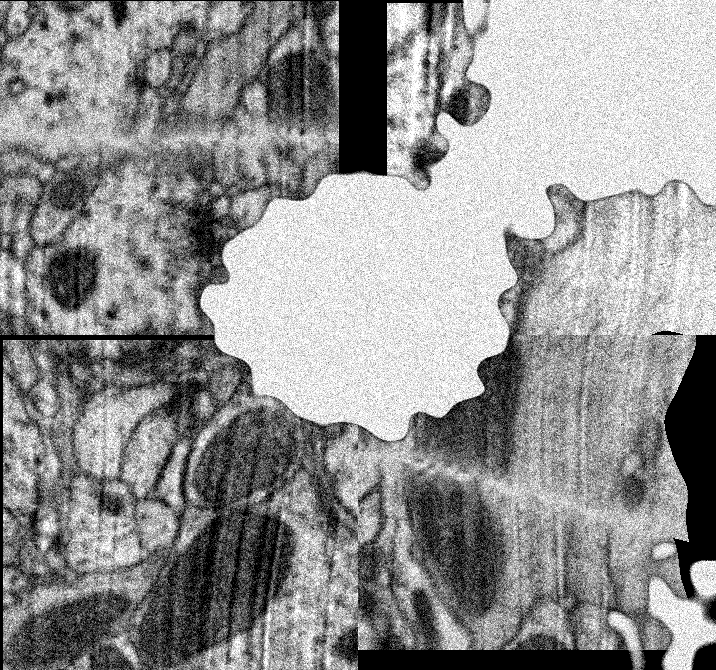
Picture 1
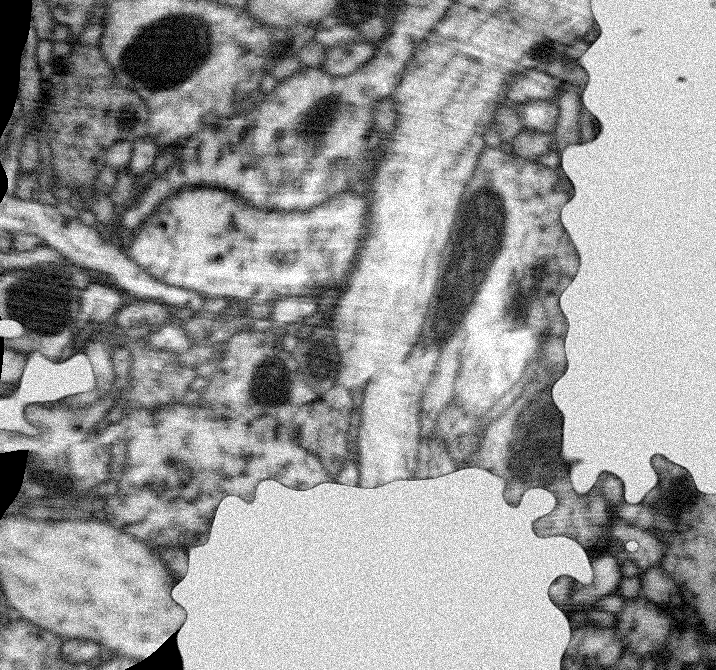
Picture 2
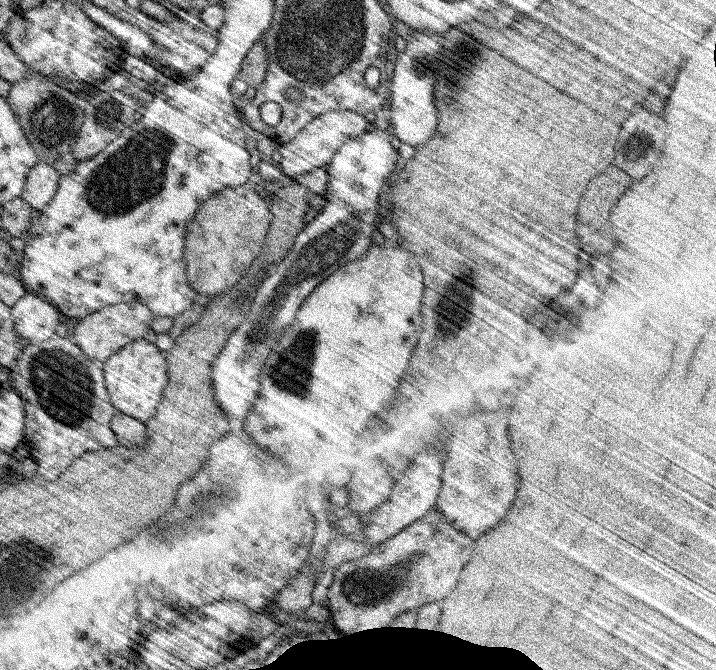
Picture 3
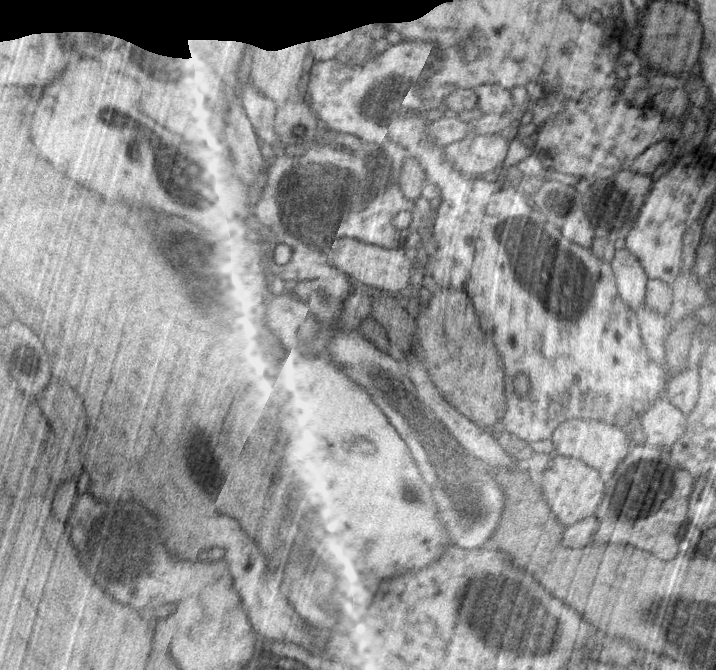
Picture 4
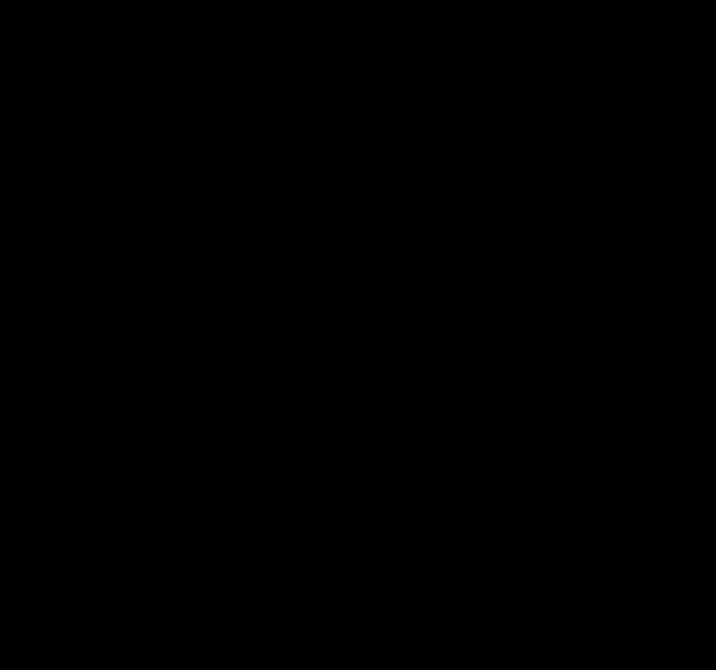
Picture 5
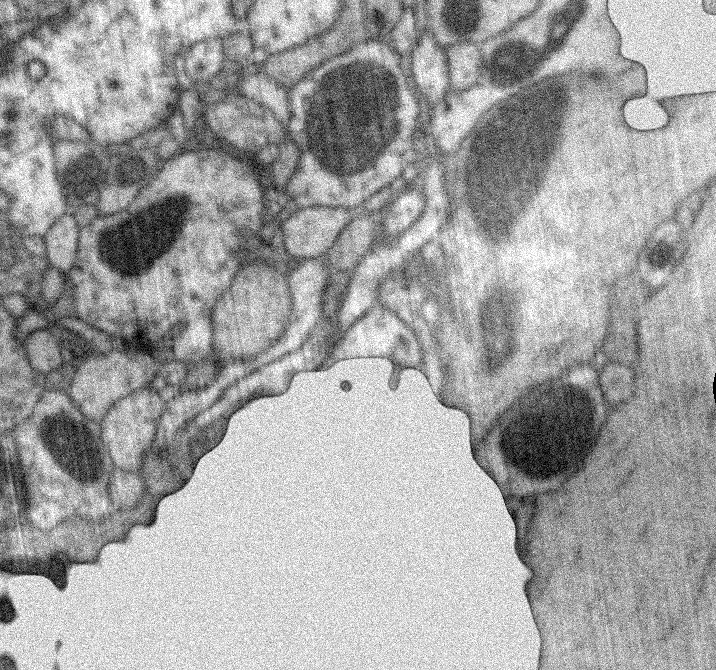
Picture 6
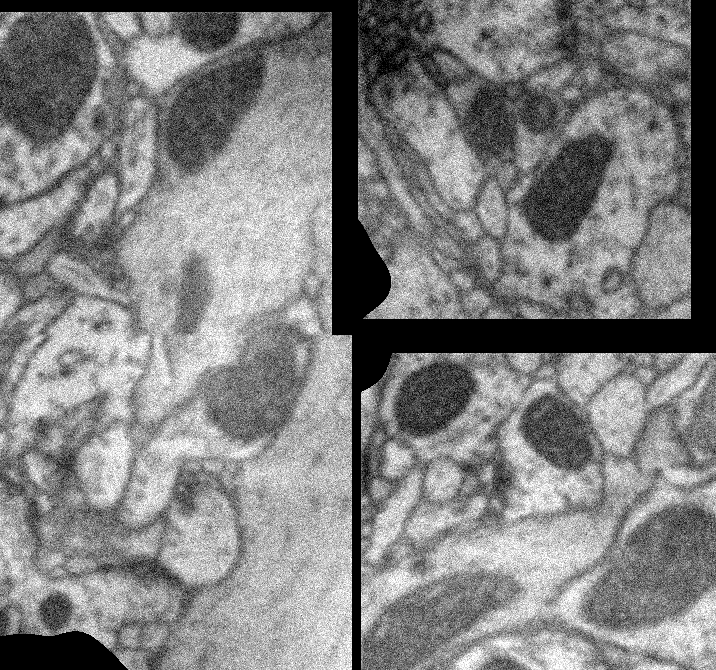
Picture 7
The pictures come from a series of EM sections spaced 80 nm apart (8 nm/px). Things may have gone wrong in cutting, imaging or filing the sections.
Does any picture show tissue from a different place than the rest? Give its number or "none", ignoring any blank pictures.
2

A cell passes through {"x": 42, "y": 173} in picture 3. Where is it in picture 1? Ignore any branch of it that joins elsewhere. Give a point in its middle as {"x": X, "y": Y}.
{"x": 5, "y": 278}

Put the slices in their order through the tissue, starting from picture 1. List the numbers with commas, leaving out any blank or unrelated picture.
1, 6, 7, 4, 3

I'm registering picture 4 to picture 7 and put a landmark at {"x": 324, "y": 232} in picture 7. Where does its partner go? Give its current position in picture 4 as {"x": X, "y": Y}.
{"x": 70, "y": 423}

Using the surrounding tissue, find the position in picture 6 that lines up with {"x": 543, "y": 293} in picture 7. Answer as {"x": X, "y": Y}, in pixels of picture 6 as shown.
{"x": 98, "y": 323}

